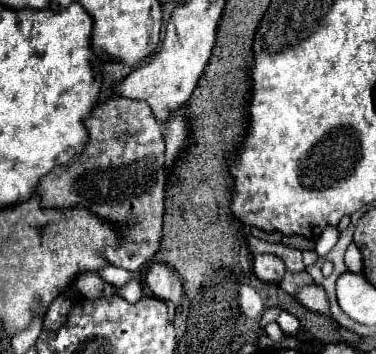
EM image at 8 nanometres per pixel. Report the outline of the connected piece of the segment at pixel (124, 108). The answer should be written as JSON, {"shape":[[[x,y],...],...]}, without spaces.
{"shape":[[[113,96],[93,110],[85,120],[85,126],[89,130],[87,148],[71,162],[55,166],[51,174],[41,178],[37,188],[41,206],[69,208],[83,204],[95,214],[123,226],[123,244],[119,248],[107,248],[105,258],[113,266],[139,270],[157,252],[161,240],[165,212],[163,192],[167,182],[161,124],[153,118],[147,102]]]}

